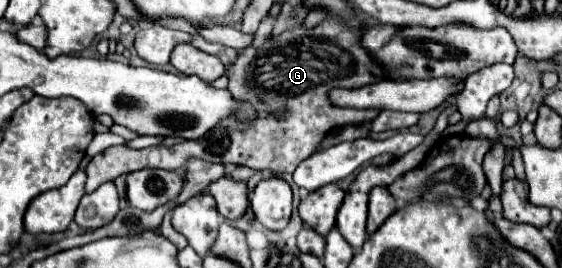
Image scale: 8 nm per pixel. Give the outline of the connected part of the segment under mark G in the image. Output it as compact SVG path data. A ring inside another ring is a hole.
M331 18L323 20L319 26L311 30L295 28L291 32L271 36L261 48L241 50L237 62L231 66L227 76L227 90L235 98L247 100L257 108L259 118L255 122L239 124L223 120L205 138L195 142L183 140L173 146L151 146L143 150L111 146L105 152L91 158L91 162L87 164L85 192L91 194L101 184L141 168L181 170L181 166L185 166L185 162L191 158L223 164L245 164L253 170L295 172L299 162L303 162L311 152L319 148L323 136L331 128L357 122L371 122L379 114L379 110L351 110L331 106L331 102L327 100L327 92L335 86L361 88L365 84L373 84L385 78L385 74L381 74L381 68L359 46L357 32L347 28L339 20ZM283 106L289 110L289 114L277 120L271 110Z

